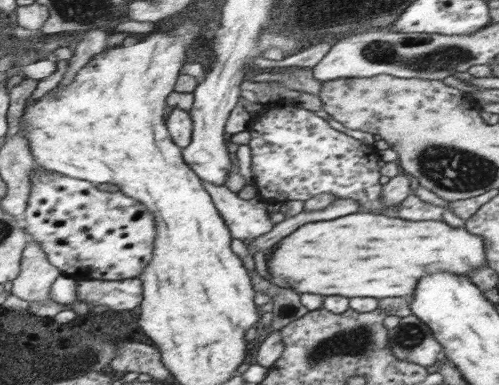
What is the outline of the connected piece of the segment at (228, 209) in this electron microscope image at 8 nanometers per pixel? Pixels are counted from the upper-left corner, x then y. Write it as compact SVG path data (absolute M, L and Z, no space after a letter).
M204 182L206 189L211 193L215 206L225 219L234 238L243 241L254 241L274 228L268 220L268 212L264 200L254 198L242 200L230 188Z

